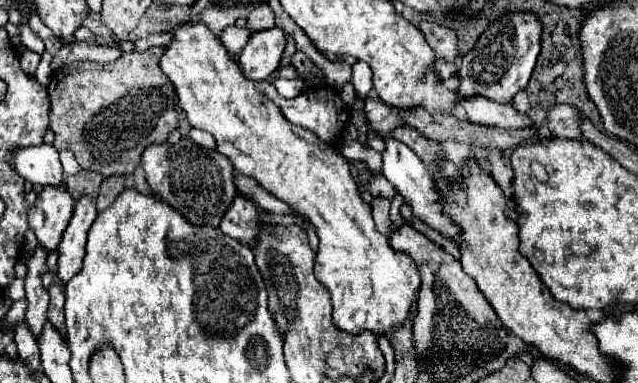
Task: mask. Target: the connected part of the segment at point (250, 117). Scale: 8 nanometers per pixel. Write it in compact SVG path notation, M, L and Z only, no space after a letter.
M203 24L177 26L173 28L173 36L175 42L167 46L161 58L161 70L173 82L179 96L179 106L185 110L189 124L213 134L217 140L217 150L229 156L241 174L255 178L261 188L279 200L285 200L285 204L289 204L297 214L315 226L319 238L315 276L331 294L333 322L337 328L351 334L363 330L371 330L375 334L395 332L405 322L421 280L417 276L413 258L405 252L393 250L387 242L387 236L375 228L371 206L363 202L359 186L351 176L351 162L335 146L319 140L307 128L289 124L281 116L281 110L259 88L255 88L255 82L241 74L237 62L229 58L217 36L209 34Z

